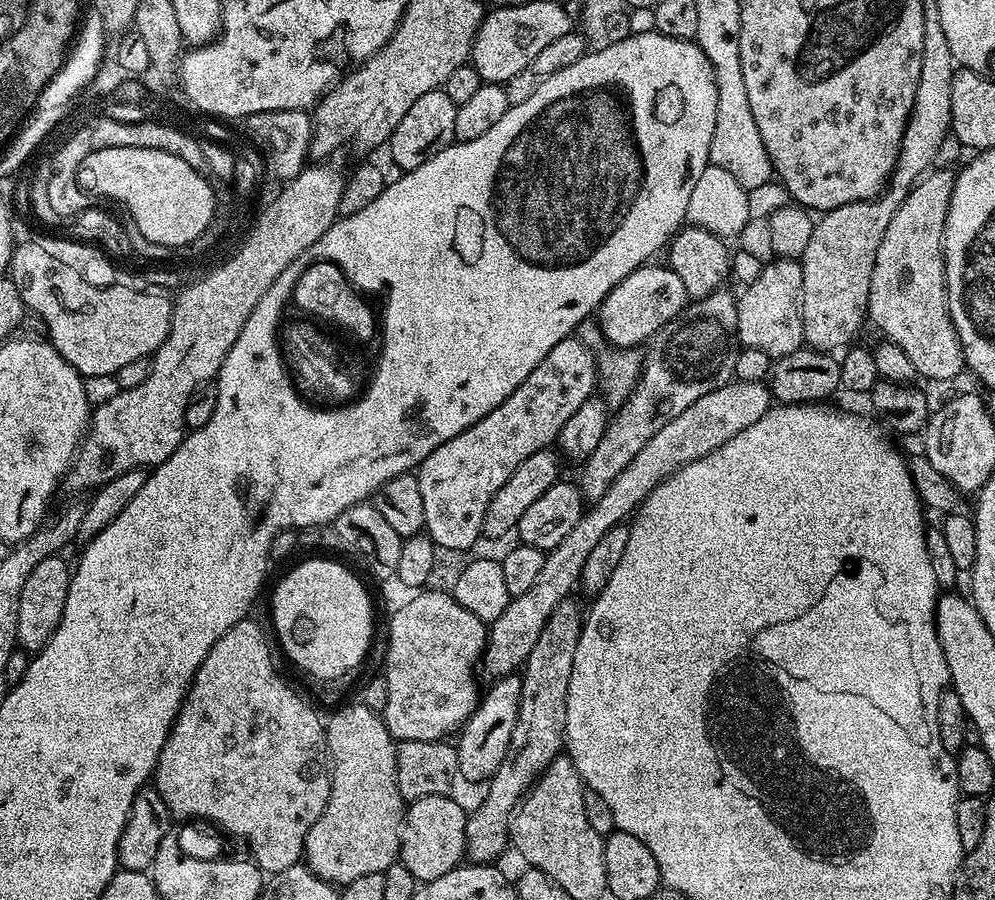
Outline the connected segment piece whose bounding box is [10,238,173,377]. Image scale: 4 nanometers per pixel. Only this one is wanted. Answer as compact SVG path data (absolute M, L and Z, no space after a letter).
M46 238L46 240L24 240L15 245L12 249L12 262L10 265L10 278L14 282L14 286L20 288L20 293L24 299L24 307L29 313L32 312L36 316L40 316L42 323L48 327L46 333L47 339L58 350L58 354L62 354L62 358L66 358L66 362L70 362L70 366L74 366L74 370L78 370L80 375L88 377L92 375L112 375L115 376L118 370L122 370L122 366L126 366L129 362L138 362L138 358L149 358L160 349L162 342L168 337L168 331L172 328L172 305L171 299L167 300L164 295L156 290L149 290L144 296L136 296L136 292L128 292L128 288L108 288L108 292L96 292L96 288L87 288L81 281L80 276L75 276L69 268L60 265L60 260L56 260L56 256L52 256L52 252L56 252L56 238Z

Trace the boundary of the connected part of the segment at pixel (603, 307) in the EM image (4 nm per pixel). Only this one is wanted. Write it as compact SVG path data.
M647 264L622 280L607 295L598 309L602 336L611 347L633 348L651 339L662 326L675 320L690 302L682 278L674 274L671 267Z

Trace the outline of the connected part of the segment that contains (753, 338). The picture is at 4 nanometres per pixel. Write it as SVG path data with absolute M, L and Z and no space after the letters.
M772 258L765 263L754 282L743 285L739 293L737 341L745 348L762 350L762 354L771 356L773 361L782 359L786 354L805 347L800 313L800 295L802 294L802 266L796 258Z

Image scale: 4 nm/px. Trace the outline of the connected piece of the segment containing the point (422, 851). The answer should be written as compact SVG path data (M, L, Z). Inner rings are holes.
M449 795L411 801L404 814L404 829L400 832L399 863L404 864L418 882L442 878L442 874L450 874L450 870L461 867L468 847L468 818L469 813L464 812Z

